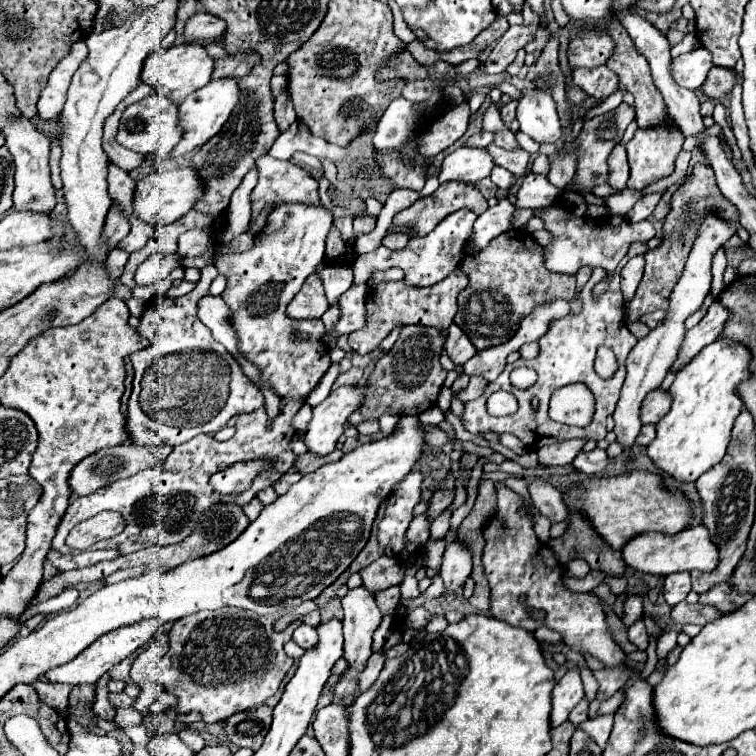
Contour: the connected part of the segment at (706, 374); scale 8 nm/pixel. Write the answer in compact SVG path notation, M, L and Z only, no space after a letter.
M721 338L705 346L685 368L681 368L669 388L669 394L673 396L671 410L657 422L657 436L647 446L647 456L655 466L681 482L697 480L705 470L715 466L727 452L735 418L745 408L737 388L751 376L749 350L743 344Z

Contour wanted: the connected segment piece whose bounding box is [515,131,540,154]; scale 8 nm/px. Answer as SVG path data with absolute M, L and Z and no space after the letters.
M521 131L515 133L518 144L530 154L536 153L540 145Z

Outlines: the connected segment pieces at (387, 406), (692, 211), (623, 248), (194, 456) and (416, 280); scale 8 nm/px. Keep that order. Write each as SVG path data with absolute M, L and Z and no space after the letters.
M403 326L399 340L393 348L379 358L371 378L367 380L367 396L363 400L361 410L349 416L351 424L361 424L365 420L377 420L383 414L393 416L407 416L407 414L421 414L427 408L435 406L439 390L445 382L447 370L439 364L439 352L443 348L443 340L437 328L429 326Z
M695 164L693 174L687 178L687 182L683 186L677 188L677 192L671 198L671 210L663 222L661 244L645 254L647 264L645 264L643 278L639 282L635 298L627 304L627 316L631 322L639 322L641 316L655 312L659 308L663 308L663 310L669 308L669 296L673 292L673 286L681 278L685 260L693 248L693 240L697 238L697 228L701 226L701 220L711 210L715 210L723 220L731 220L735 224L739 222L737 208L733 208L733 204L729 204L729 200L725 200L725 196L721 196L721 190L717 188L713 170L707 164Z
M557 202L543 210L541 218L545 222L545 228L555 236L555 240L545 248L545 266L551 272L563 272L563 274L575 274L583 264L589 264L591 268L601 266L607 272L613 272L619 260L627 254L631 242L645 242L655 236L655 228L651 222L643 220L637 224L629 224L621 216L601 216L601 218L569 218L571 206L565 202Z
M281 400L279 414L271 422L269 422L265 406L261 406L253 412L245 412L237 418L237 424L235 424L237 432L231 440L217 442L211 434L199 434L193 440L175 446L173 452L167 456L167 462L163 462L161 468L159 466L147 468L145 472L137 472L137 476L117 480L89 496L75 498L75 502L71 502L71 506L67 508L67 514L63 516L59 528L57 528L51 548L59 550L61 554L77 554L77 550L71 550L65 544L65 538L79 522L83 522L103 510L115 510L125 518L125 530L117 538L113 538L113 548L119 550L121 554L133 554L137 550L143 550L143 548L149 548L155 544L177 544L177 542L185 540L185 536L189 536L189 532L193 532L197 520L201 520L201 516L211 506L215 506L219 502L229 502L229 498L225 498L225 496L221 498L209 486L211 474L223 470L225 466L231 466L237 460L249 460L249 458L259 458L259 456L275 458L277 460L275 472L265 472L265 474L257 476L253 486L247 492L243 492L241 496L237 496L237 500L233 500L239 506L245 506L247 502L251 502L257 496L259 490L273 486L287 470L291 470L295 466L297 454L291 450L291 440L295 438L295 428L291 422L301 406L303 404L293 402L293 400Z
M463 208L463 210L449 214L445 220L441 220L441 224L437 224L437 228L431 234L427 234L423 238L419 238L419 236L409 238L409 242L403 250L389 250L385 246L379 246L373 252L358 255L352 265L354 283L366 283L374 272L385 271L392 266L399 267L405 272L403 282L409 286L433 286L433 284L441 282L465 258L465 246L473 232L475 218L477 218L475 212Z

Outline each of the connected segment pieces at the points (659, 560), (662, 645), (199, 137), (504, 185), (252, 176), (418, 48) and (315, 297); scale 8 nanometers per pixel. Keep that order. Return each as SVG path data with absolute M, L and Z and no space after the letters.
M701 524L695 528L685 528L673 536L667 534L653 534L645 532L637 538L631 538L629 544L623 548L623 560L627 566L639 570L639 572L651 572L651 574L673 574L683 570L701 570L711 572L719 564L719 548L713 544L709 530Z
M669 630L669 632L665 632L665 634L657 640L657 656L659 656L659 660L665 658L665 656L677 646L677 636L679 636L677 630Z
M221 78L221 80L211 80L207 86L199 88L193 92L181 106L179 106L179 124L185 128L185 134L181 142L175 146L171 156L183 156L191 150L201 148L207 140L211 140L223 124L229 120L233 108L237 106L237 100L241 100L241 84L237 78Z
M495 166L495 168L493 168L491 180L493 180L501 190L511 190L513 184L517 182L515 174L511 174L509 170L505 170L505 168L501 168L501 166Z
M257 168L249 170L245 180L239 184L237 192L233 192L231 196L231 204L229 204L229 214L227 214L227 228L223 232L219 232L219 240L221 242L231 242L233 238L237 238L239 234L249 230L249 220L251 220L251 200L249 194L257 184Z
M413 40L411 44L407 44L407 50L409 50L409 52L411 52L411 56L413 56L419 64L423 64L423 66L431 66L431 64L437 60L435 50L425 48L419 40Z
M311 274L299 294L291 300L287 306L287 316L289 318L321 318L323 312L327 310L327 298L323 292L323 284L317 278L317 274Z

